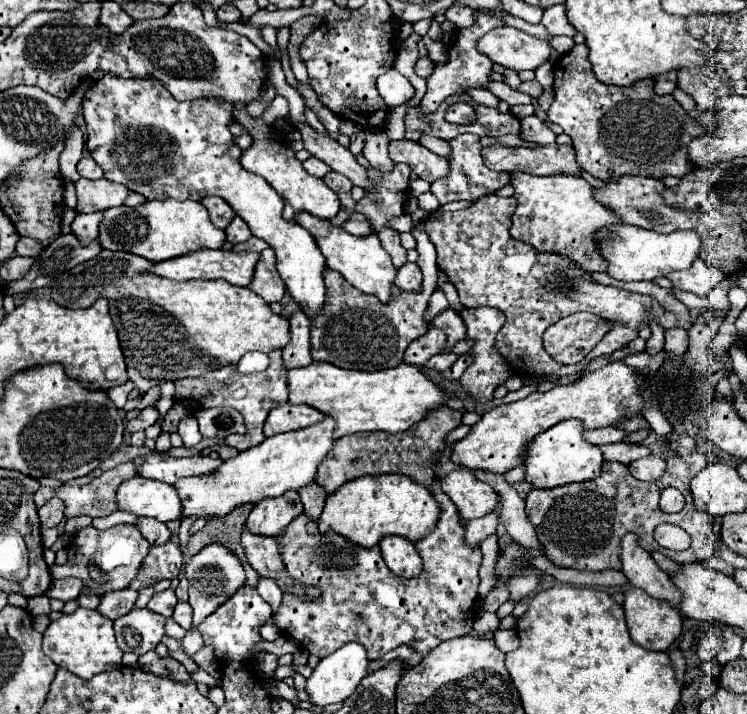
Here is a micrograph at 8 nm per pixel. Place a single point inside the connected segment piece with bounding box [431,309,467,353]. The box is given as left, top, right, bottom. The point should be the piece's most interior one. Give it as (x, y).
(449, 321)

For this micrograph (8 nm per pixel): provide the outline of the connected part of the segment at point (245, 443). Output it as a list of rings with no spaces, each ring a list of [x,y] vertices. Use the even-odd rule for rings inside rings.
[[[279,349],[271,351],[269,359],[271,359],[271,365],[261,373],[241,375],[241,373],[237,373],[235,367],[221,367],[221,369],[203,373],[199,377],[179,379],[175,383],[175,389],[177,389],[175,391],[175,401],[185,401],[185,403],[191,403],[191,405],[195,403],[195,405],[199,405],[203,409],[219,407],[219,405],[235,407],[245,419],[247,433],[245,435],[231,435],[225,441],[227,441],[227,445],[231,445],[231,447],[235,447],[239,451],[255,447],[265,439],[263,423],[265,423],[269,411],[279,407],[283,401],[287,401],[287,369],[285,369],[285,363],[281,359],[281,351]]]

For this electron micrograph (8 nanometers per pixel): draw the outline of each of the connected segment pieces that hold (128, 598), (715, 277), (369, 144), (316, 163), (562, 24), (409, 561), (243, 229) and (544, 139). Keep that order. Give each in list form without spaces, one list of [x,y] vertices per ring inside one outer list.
[[[129,587],[121,589],[121,591],[105,593],[105,595],[101,595],[101,603],[99,603],[97,611],[101,615],[107,615],[111,621],[115,621],[117,617],[127,615],[133,609],[137,597],[139,597],[139,593],[133,591],[133,589],[129,589]]]
[[[697,257],[689,269],[669,273],[667,279],[673,283],[675,289],[705,297],[719,281],[725,279],[725,275],[713,267],[707,267],[707,263],[703,263],[703,259]]]
[[[371,129],[371,131],[365,131],[365,149],[363,149],[363,155],[365,159],[379,171],[393,171],[393,161],[389,159],[387,155],[387,145],[389,145],[389,139],[385,135],[383,129]]]
[[[311,157],[311,159],[307,159],[305,163],[303,163],[303,167],[305,167],[305,171],[309,173],[309,175],[315,175],[315,177],[325,177],[331,169],[323,163],[323,161],[319,161],[319,159],[315,159],[315,157]]]
[[[553,5],[553,7],[545,9],[541,23],[547,27],[547,31],[551,35],[567,35],[567,37],[573,37],[577,33],[575,27],[567,21],[565,7],[563,5]]]
[[[389,535],[379,543],[381,555],[387,563],[387,567],[405,579],[417,577],[423,570],[423,561],[419,553],[415,551],[415,545],[403,537]]]
[[[235,217],[231,221],[231,225],[225,229],[225,235],[227,235],[227,241],[229,243],[243,243],[251,237],[251,229],[247,227],[247,223],[241,219],[241,217]]]
[[[537,115],[521,119],[521,137],[529,143],[539,143],[539,145],[551,145],[555,143],[555,133],[541,121]]]

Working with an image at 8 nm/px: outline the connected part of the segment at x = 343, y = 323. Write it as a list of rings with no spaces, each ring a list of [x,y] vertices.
[[[417,209],[413,215],[413,237],[417,239],[419,267],[423,271],[423,289],[417,293],[391,291],[391,299],[381,303],[375,297],[363,295],[359,289],[351,287],[337,271],[325,269],[325,303],[323,309],[311,313],[303,309],[311,321],[311,357],[313,361],[327,361],[343,369],[355,371],[381,371],[391,369],[403,363],[403,353],[411,341],[421,337],[427,331],[423,321],[431,293],[437,289],[437,263],[435,263],[435,245],[421,231],[421,223],[427,217],[423,209]]]

